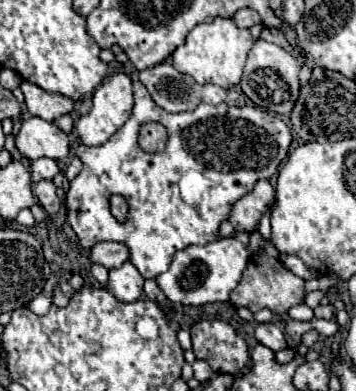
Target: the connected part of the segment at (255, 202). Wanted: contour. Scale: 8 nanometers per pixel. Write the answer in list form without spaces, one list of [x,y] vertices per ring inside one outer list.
[[[259,181],[251,193],[235,203],[229,215],[229,223],[237,231],[253,233],[259,225],[259,219],[269,213],[275,205],[275,187],[269,181]]]

